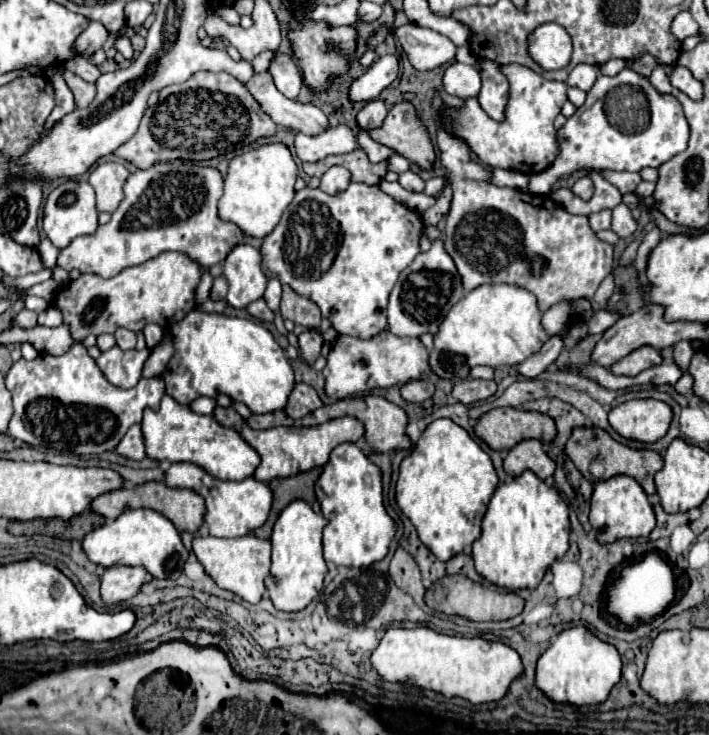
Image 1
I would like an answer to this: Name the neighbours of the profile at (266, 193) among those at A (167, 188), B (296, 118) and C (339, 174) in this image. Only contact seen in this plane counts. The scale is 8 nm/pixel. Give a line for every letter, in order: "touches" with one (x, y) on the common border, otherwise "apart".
A: touches (221, 218)
B: apart
C: apart

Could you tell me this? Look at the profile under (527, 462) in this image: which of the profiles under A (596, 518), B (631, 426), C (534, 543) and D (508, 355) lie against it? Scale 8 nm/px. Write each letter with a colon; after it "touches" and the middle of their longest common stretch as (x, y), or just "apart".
A: apart
B: apart
C: touches (531, 472)
D: apart

